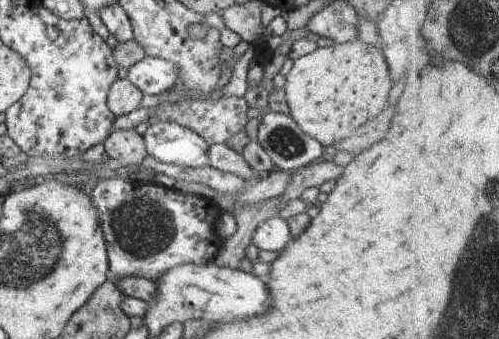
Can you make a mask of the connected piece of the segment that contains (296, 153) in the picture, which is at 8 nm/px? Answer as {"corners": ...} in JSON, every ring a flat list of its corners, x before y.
{"corners":[[266,110,261,122,258,125,258,141,271,157,273,164,280,171,292,172,299,170,305,165,311,164,324,157,324,146,310,134,307,134,295,122,290,113,285,111]]}

